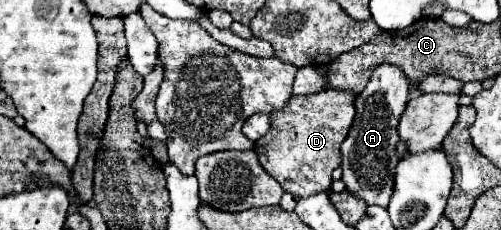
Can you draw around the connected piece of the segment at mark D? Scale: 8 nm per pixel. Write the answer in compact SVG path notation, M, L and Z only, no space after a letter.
M324 87L314 95L290 97L282 111L270 113L270 131L254 143L260 165L282 185L284 191L296 197L310 197L320 191L328 191L332 185L332 171L340 167L340 145L348 135L352 119L356 115L354 91L338 91Z

